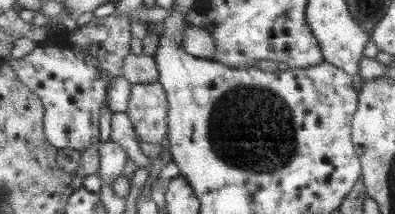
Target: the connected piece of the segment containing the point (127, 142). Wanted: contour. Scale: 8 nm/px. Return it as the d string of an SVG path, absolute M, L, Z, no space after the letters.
M125 112L113 113L111 129L111 140L125 149L129 159L134 160L139 167L145 168L151 174L152 160L141 150L141 141L131 117Z

